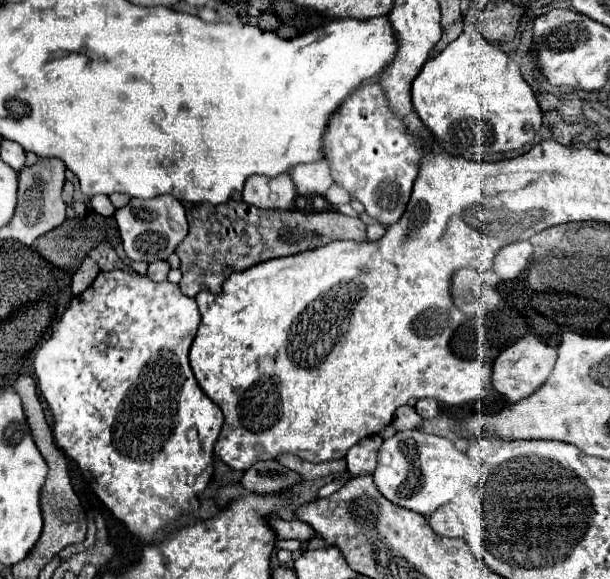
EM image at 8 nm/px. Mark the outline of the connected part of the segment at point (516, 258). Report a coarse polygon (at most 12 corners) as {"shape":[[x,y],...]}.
{"shape":[[513,242],[499,250],[493,270],[503,280],[517,278],[529,264],[533,246]]}

